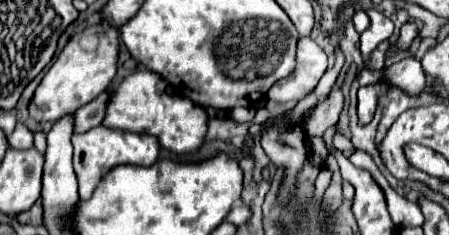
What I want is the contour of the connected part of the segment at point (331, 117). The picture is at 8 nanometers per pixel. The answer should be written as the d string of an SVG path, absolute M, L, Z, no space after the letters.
M335 87L329 93L329 97L323 103L317 103L311 109L311 113L307 115L307 119L305 119L305 131L307 131L307 135L319 135L321 137L327 127L337 123L341 107L343 107L343 95L341 95L339 87Z

